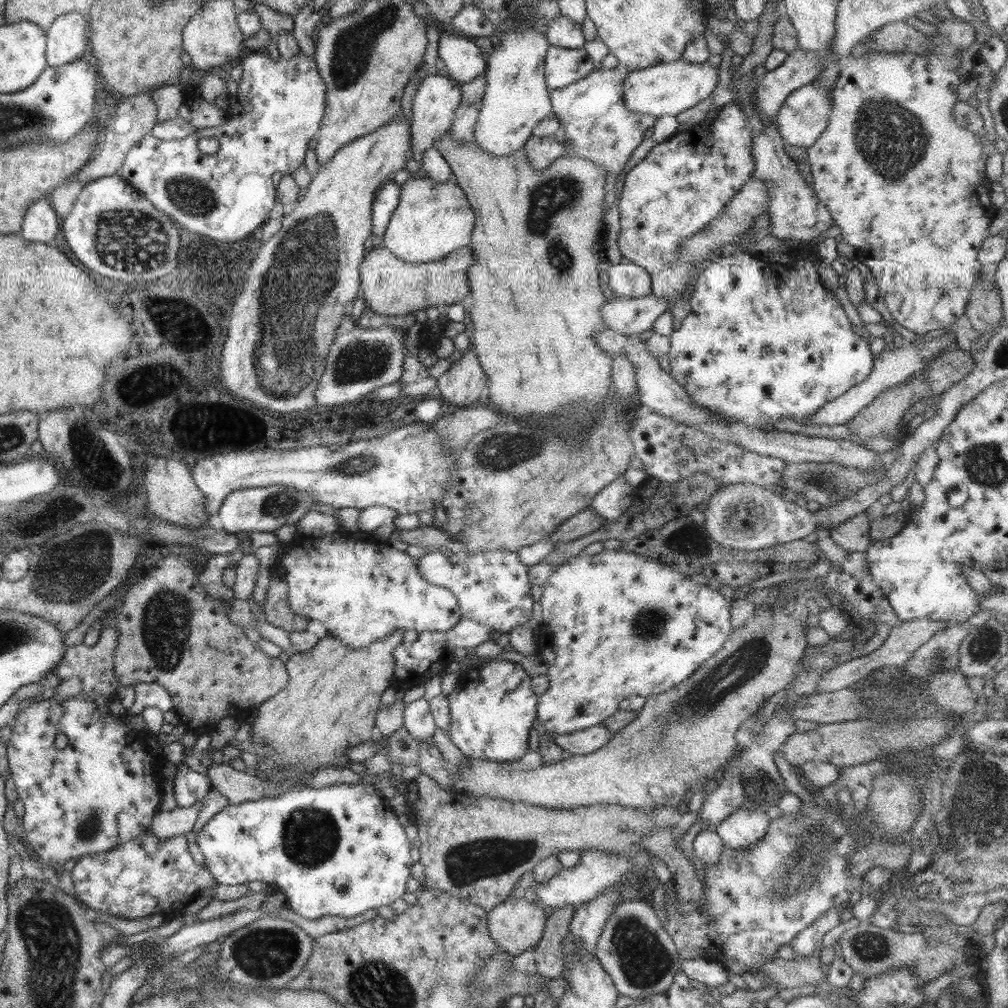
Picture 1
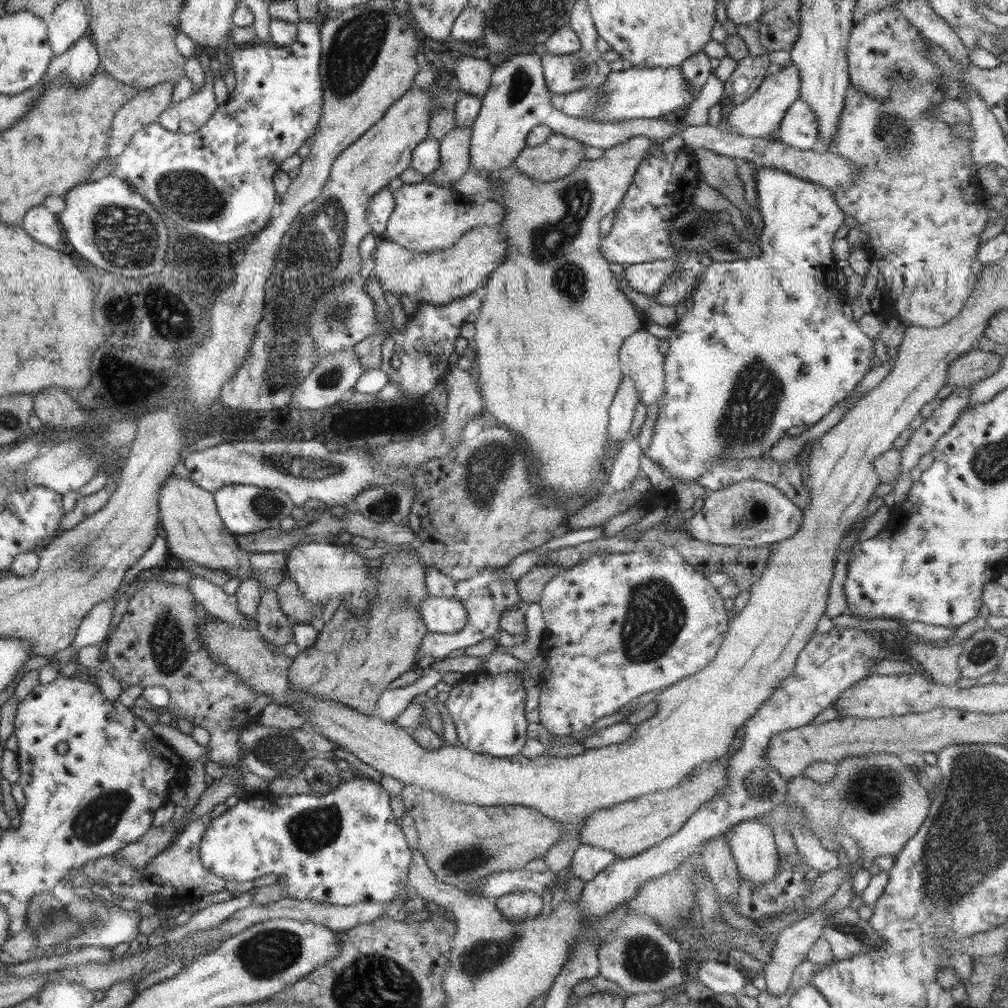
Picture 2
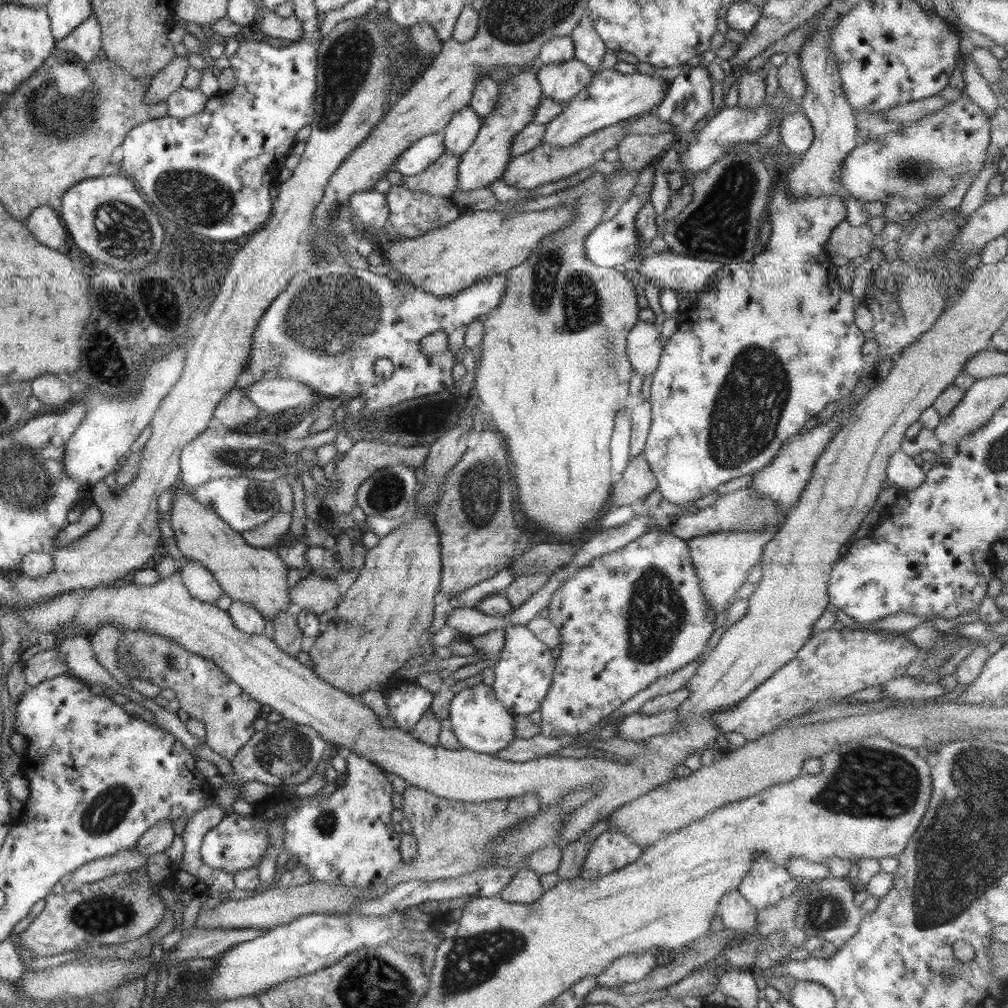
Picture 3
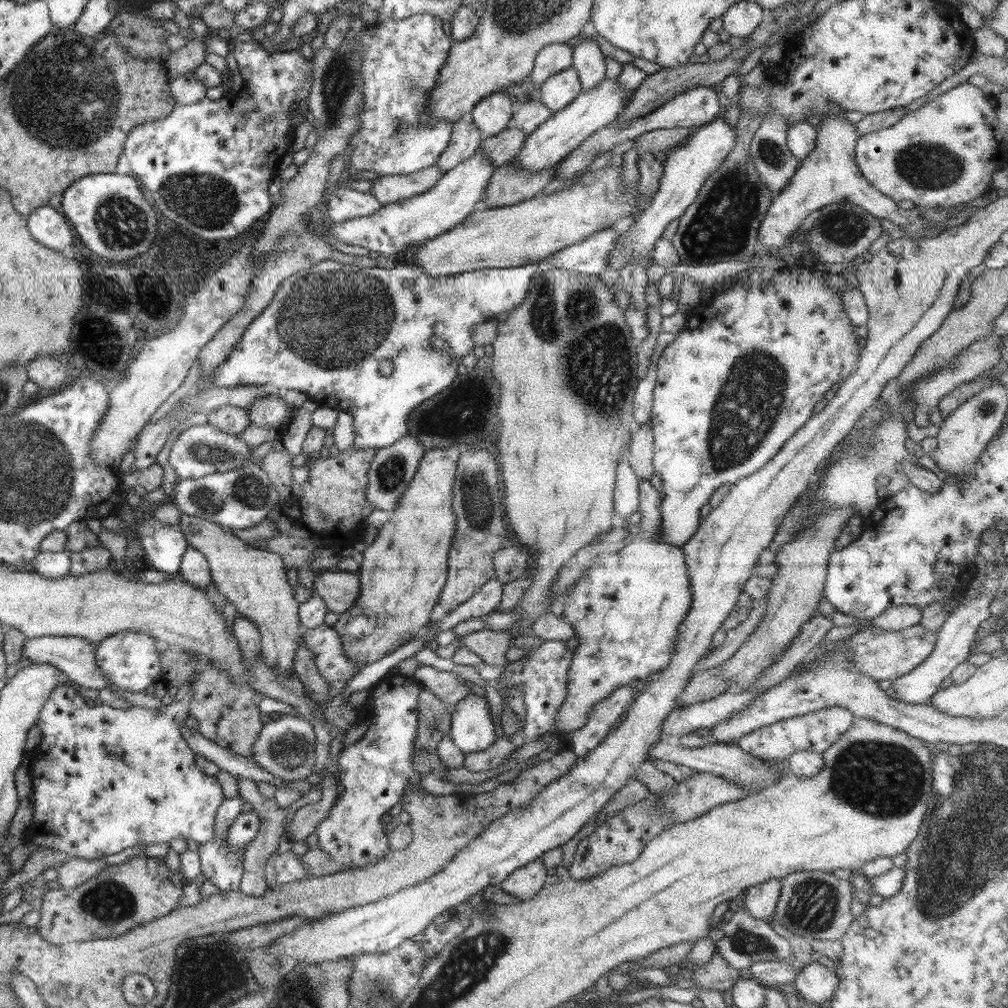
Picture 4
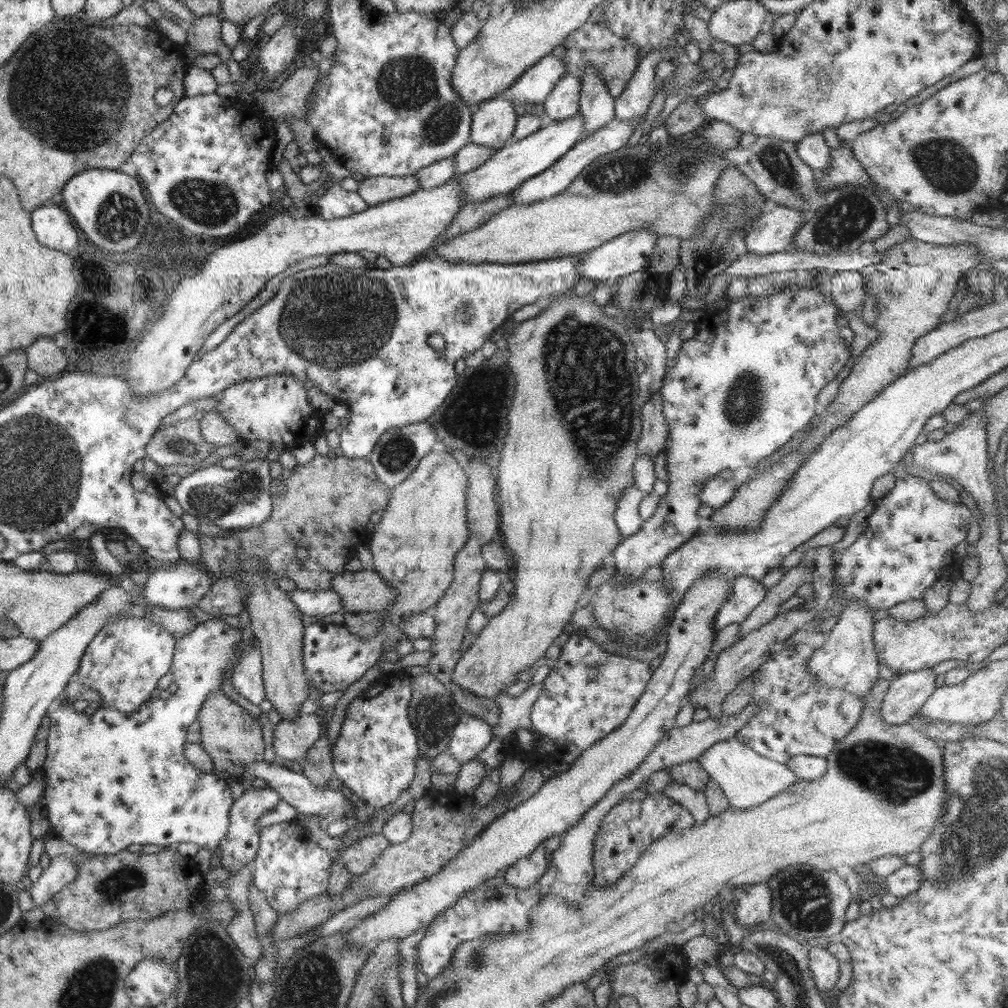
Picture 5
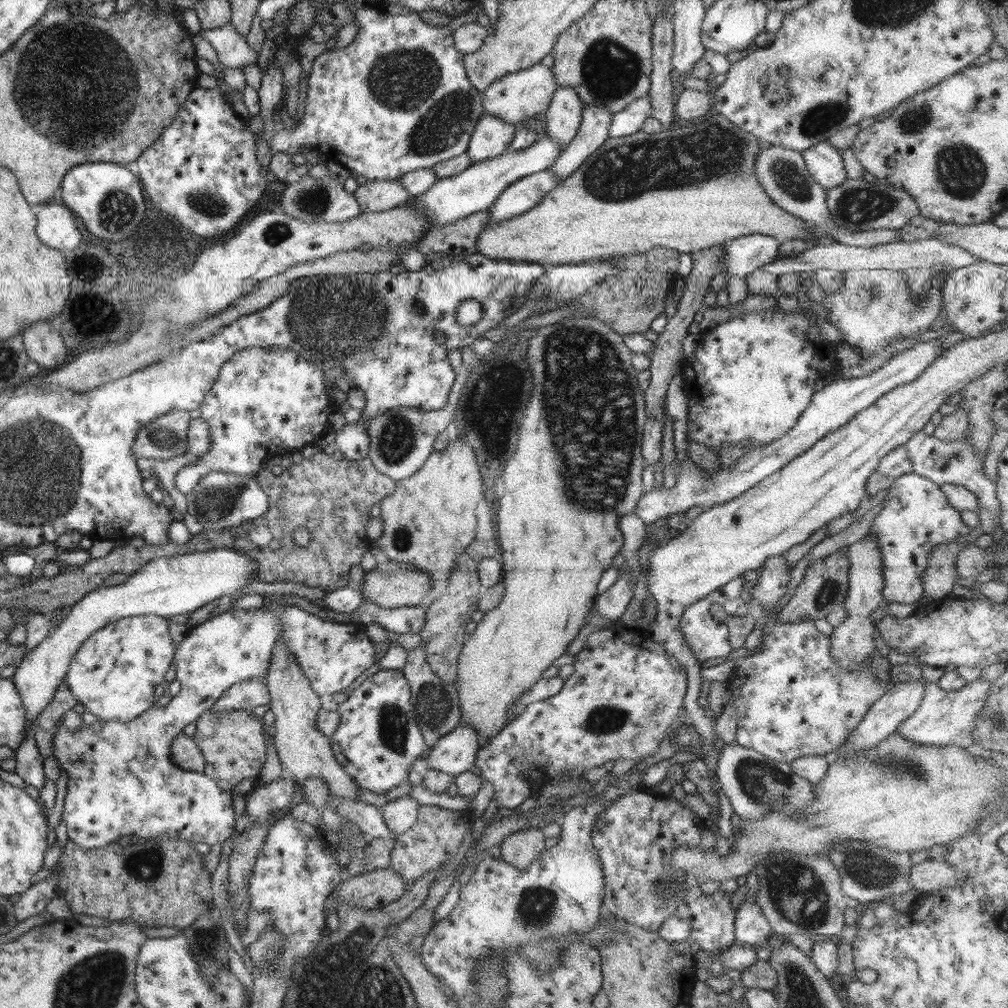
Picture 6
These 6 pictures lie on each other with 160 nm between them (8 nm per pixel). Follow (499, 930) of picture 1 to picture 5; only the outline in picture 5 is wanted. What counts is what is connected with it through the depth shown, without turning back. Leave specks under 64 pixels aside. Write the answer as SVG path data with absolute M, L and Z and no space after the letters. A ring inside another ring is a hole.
M540 844L524 859L516 860L512 867L506 869L506 884L516 889L530 889L546 873L548 852L545 844Z

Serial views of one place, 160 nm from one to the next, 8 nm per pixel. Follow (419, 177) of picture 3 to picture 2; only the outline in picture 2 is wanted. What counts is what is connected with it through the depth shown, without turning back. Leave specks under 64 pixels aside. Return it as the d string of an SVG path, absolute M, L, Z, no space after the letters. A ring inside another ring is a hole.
M454 127L439 140L439 144L440 166L426 180L444 188L454 188L452 182L462 178L471 165L471 129Z

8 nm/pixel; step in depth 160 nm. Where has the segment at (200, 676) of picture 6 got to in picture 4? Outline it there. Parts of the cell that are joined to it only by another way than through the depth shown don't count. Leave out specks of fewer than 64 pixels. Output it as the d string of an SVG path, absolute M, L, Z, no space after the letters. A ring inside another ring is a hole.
M325 623L304 630L304 646L314 655L318 672L327 680L344 680L348 682L364 664L357 664L348 660L342 651L342 640L335 631L334 625ZM66 681L56 685L48 700L39 712L35 724L40 726L41 742L37 746L40 750L40 758L30 767L32 781L31 796L34 799L34 814L32 826L26 832L28 841L34 845L30 856L36 851L60 851L70 855L72 859L102 859L102 857L118 854L126 848L133 848L138 844L152 845L171 842L172 839L190 839L199 844L212 841L215 836L214 817L222 801L225 799L222 794L222 787L215 776L206 774L195 763L195 752L186 744L181 733L181 726L185 724L189 716L189 703L187 699L174 701L170 705L161 703L159 708L142 708L131 705L128 709L113 708L111 705L100 704L88 706L80 695L80 690L75 685Z

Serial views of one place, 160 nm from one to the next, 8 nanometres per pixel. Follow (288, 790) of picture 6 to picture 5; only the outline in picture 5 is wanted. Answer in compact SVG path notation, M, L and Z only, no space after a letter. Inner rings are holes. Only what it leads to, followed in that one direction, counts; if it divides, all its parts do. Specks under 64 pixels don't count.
M267 786L264 789L247 788L232 803L231 809L229 810L228 832L224 836L224 840L220 841L220 846L215 849L218 856L220 856L220 866L224 870L227 870L230 876L236 875L246 865L253 863L260 842L260 827L256 822L264 813L272 810L280 802L280 799L280 795L274 789Z

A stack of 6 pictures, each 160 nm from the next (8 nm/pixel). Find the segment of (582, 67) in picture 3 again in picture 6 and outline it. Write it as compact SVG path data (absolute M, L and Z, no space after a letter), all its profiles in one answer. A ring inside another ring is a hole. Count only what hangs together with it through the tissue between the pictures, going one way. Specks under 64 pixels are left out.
M557 85L552 100L545 110L546 132L565 149L578 132L584 102L571 86Z

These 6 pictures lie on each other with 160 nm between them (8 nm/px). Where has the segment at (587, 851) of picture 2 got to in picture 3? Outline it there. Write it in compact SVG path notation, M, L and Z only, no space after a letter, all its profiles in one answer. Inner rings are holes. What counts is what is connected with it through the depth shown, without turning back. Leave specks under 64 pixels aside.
M606 830L592 842L582 863L580 878L608 875L638 861L644 849L623 832Z

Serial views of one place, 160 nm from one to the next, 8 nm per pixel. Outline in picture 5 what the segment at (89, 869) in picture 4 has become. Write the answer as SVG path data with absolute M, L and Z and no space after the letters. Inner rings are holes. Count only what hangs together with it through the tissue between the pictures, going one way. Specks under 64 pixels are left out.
M56 857L31 888L34 908L41 908L47 904L54 894L62 891L62 888L68 886L74 879L76 879L76 865L66 857Z

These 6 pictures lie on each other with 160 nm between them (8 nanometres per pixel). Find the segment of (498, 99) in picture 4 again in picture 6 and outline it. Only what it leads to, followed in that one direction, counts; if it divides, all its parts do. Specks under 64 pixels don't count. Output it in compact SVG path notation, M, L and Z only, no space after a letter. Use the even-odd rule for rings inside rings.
M484 112L477 120L467 148L466 154L470 156L472 164L504 154L509 150L516 129L513 124Z

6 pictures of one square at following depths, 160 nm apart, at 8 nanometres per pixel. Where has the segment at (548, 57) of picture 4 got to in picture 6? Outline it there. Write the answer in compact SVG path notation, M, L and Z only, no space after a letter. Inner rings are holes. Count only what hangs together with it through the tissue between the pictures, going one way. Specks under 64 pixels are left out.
M538 63L530 68L507 74L493 82L482 92L483 107L486 113L497 116L500 120L518 128L523 120L532 118L532 116L540 116L545 112L557 85L553 70L542 65L542 63Z

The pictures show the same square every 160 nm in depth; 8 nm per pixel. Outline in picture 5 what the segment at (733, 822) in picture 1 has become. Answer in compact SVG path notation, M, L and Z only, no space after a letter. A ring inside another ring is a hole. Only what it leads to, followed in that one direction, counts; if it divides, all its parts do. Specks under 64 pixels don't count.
M766 883L744 885L734 889L736 903L732 906L738 926L754 927L768 923L772 897Z

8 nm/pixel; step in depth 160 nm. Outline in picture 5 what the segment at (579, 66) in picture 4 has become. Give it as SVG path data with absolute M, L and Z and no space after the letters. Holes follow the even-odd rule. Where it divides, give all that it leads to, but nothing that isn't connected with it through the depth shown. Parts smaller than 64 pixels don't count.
M586 67L581 78L579 112L584 119L584 130L579 140L606 126L615 117L614 98L592 67Z

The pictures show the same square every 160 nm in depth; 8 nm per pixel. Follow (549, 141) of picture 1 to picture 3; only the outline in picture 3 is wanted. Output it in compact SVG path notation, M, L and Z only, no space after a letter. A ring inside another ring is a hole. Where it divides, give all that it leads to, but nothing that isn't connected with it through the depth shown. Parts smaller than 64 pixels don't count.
M656 109L634 116L629 120L622 120L605 129L592 131L592 134L579 138L570 146L555 147L548 143L540 144L536 148L526 151L525 154L512 157L501 178L510 186L520 190L534 190L537 186L542 186L542 184L566 179L580 172L580 170L590 168L597 161L604 160L604 152L610 148L617 148L618 142L626 136L627 126L632 121L644 115L652 115L654 112L656 112Z

